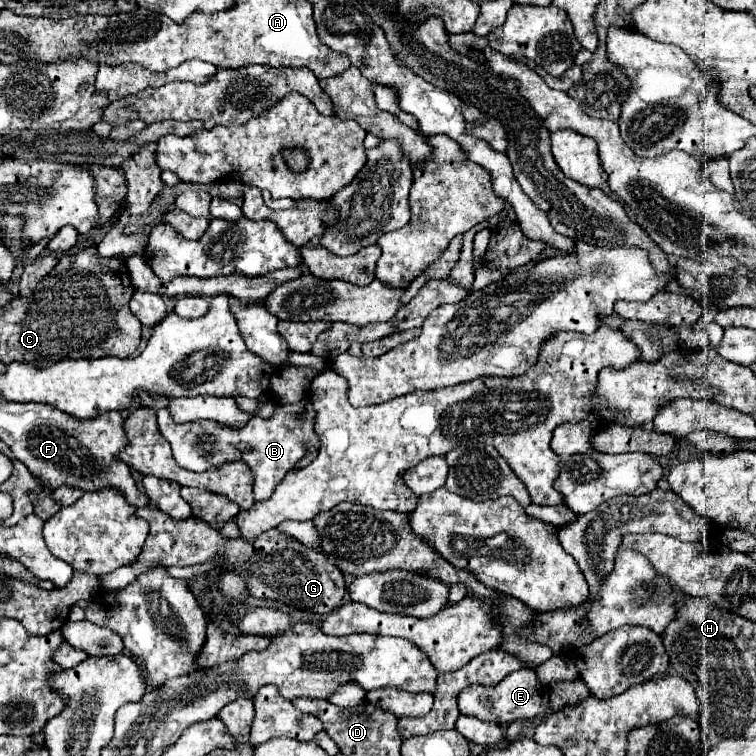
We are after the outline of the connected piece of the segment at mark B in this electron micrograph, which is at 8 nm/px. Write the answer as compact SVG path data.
M304 395L302 401L290 403L290 405L278 405L274 411L274 417L262 419L262 417L252 417L244 427L228 427L228 425L218 425L216 421L202 419L202 421L192 421L192 423L174 423L170 413L166 409L158 411L158 429L162 437L172 445L174 459L180 467L202 473L210 467L218 467L224 463L234 463L242 461L250 467L252 477L254 477L254 499L256 501L266 501L274 487L284 479L284 475L304 457L308 455L308 447L318 449L320 441L318 435L314 433L314 405L310 395Z

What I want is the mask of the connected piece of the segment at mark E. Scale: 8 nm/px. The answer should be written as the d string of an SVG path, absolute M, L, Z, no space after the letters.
M514 671L506 675L504 681L500 681L494 687L488 685L470 685L462 689L458 695L458 709L462 715L476 717L480 721L490 721L490 723L512 723L516 719L530 719L540 713L544 713L550 707L550 693L544 685L538 683L534 671Z

